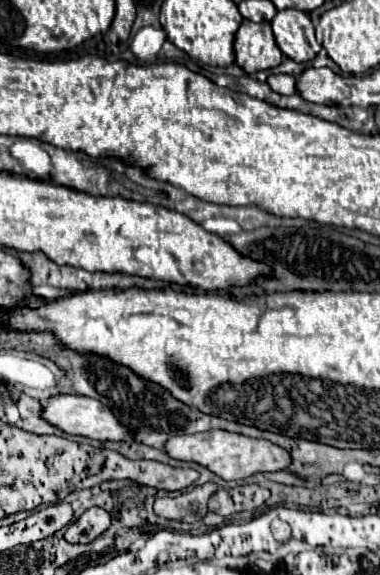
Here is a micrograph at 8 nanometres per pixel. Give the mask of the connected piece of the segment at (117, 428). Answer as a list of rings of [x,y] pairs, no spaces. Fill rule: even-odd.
[[[63,393],[63,395],[49,397],[41,405],[43,405],[41,417],[47,423],[51,423],[53,427],[57,427],[69,435],[81,435],[81,437],[99,439],[99,441],[129,441],[129,439],[133,439],[133,435],[129,435],[129,431],[125,431],[125,427],[121,427],[121,423],[117,423],[117,417],[97,399]]]

